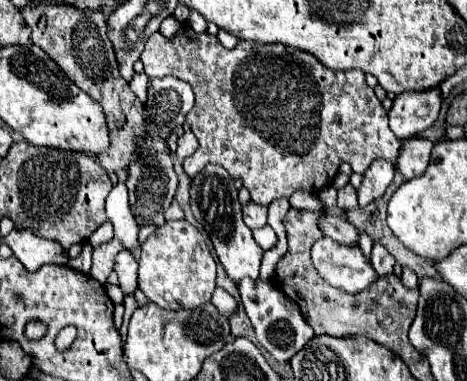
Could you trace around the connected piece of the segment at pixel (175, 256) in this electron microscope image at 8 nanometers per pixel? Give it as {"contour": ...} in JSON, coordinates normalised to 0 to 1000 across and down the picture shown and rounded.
{"contour":[[[358,580],[302,648],[298,759],[349,811],[409,811],[443,795],[460,759],[465,696],[430,606],[400,580]]]}

